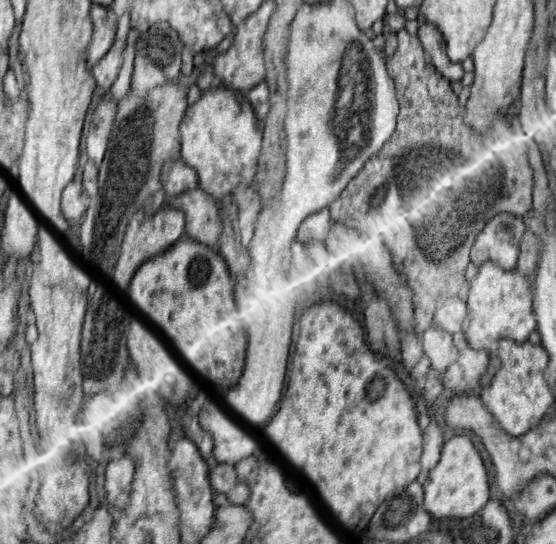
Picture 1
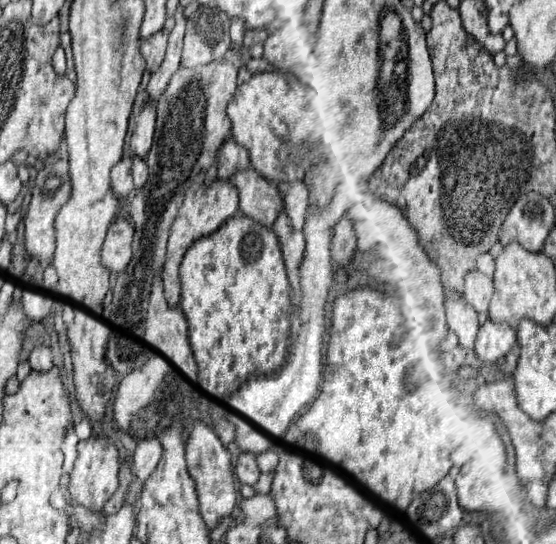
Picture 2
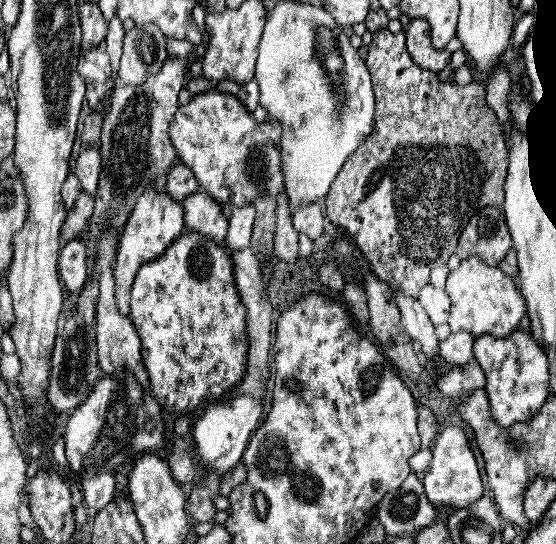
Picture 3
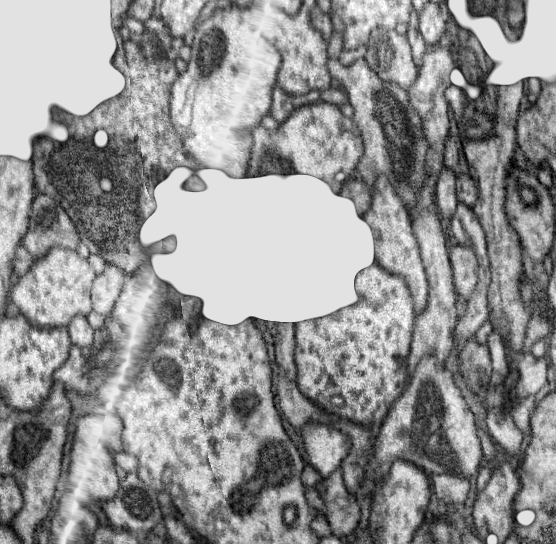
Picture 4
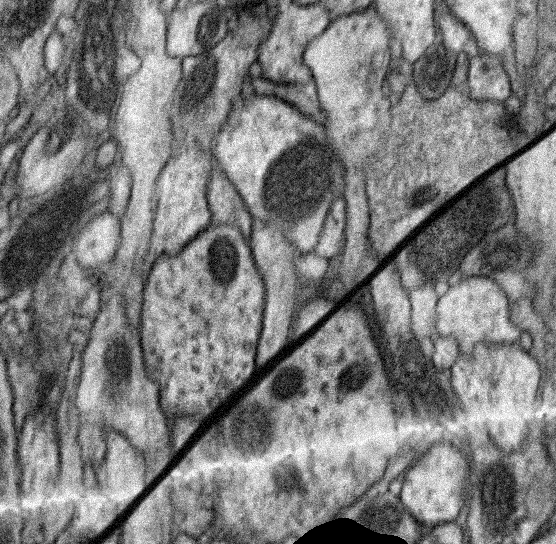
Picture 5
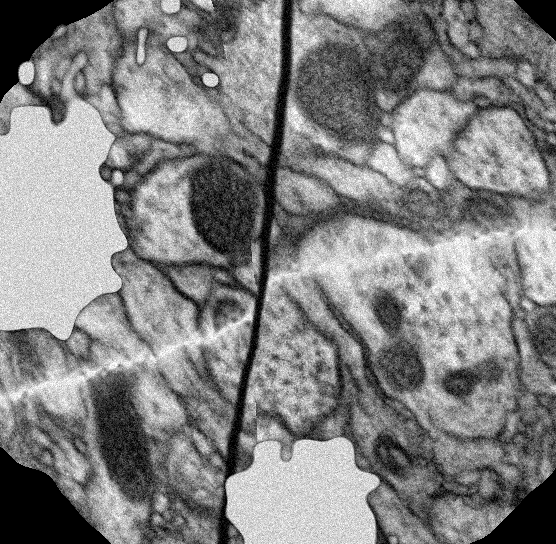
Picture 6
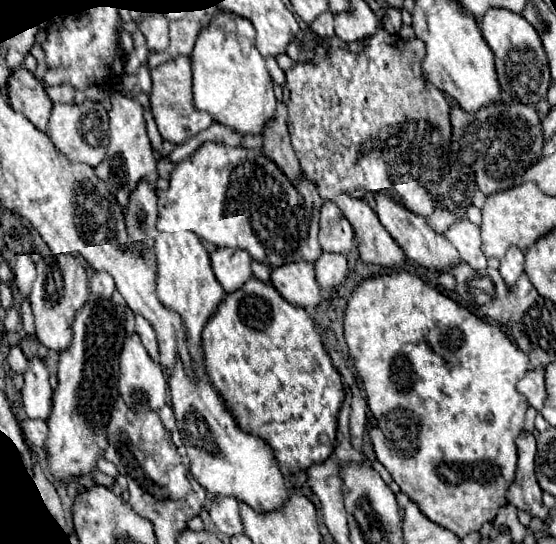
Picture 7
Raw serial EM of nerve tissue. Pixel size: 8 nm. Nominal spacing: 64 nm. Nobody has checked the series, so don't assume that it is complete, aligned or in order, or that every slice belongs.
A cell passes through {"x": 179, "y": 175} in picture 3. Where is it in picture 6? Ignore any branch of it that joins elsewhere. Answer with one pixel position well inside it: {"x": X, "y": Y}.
{"x": 195, "y": 281}

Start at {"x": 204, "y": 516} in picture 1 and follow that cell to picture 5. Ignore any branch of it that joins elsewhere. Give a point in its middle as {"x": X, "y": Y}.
{"x": 122, "y": 476}

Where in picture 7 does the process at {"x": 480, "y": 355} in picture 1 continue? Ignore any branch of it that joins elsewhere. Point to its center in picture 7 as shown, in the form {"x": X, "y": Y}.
{"x": 512, "y": 267}

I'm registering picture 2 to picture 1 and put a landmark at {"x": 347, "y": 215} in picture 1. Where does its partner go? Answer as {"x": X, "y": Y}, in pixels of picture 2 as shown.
{"x": 387, "y": 184}

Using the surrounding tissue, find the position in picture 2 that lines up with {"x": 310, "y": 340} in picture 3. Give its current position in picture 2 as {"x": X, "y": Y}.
{"x": 357, "y": 329}

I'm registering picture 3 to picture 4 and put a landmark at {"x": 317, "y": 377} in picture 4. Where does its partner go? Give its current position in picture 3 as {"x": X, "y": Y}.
{"x": 227, "y": 367}

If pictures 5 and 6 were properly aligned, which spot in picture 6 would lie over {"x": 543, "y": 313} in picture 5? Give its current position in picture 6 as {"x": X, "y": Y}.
{"x": 470, "y": 71}

